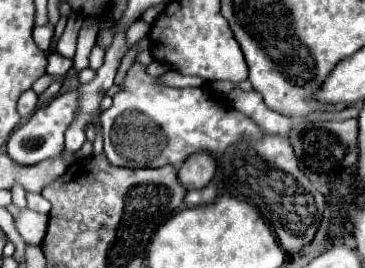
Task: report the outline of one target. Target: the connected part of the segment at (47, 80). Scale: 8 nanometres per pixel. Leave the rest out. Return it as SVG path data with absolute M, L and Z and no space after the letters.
M43 74L35 84L33 84L33 90L37 92L37 94L41 94L43 90L47 90L49 88L49 84L53 84L53 82L57 82L57 80L63 80L65 76L49 76L49 74Z

